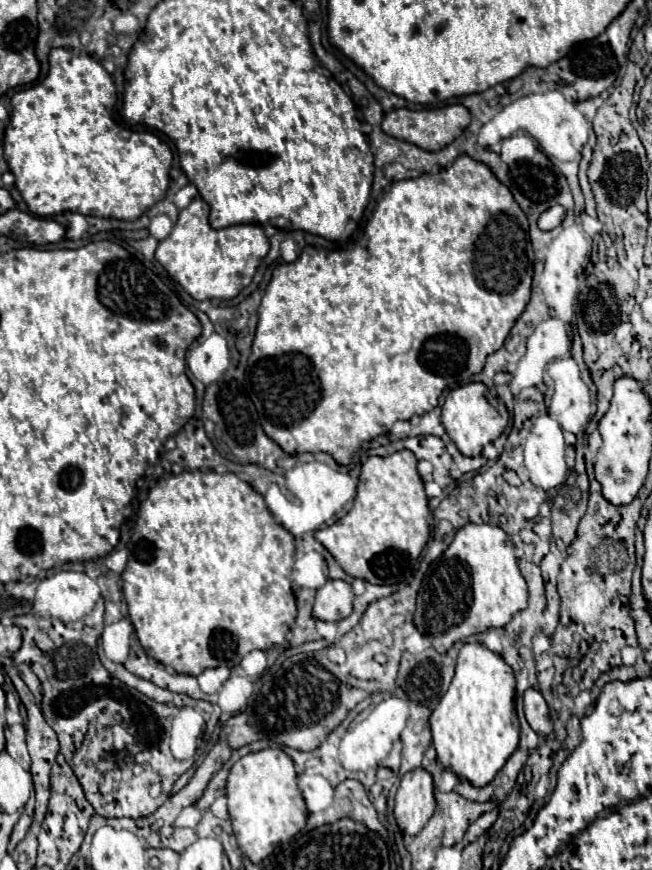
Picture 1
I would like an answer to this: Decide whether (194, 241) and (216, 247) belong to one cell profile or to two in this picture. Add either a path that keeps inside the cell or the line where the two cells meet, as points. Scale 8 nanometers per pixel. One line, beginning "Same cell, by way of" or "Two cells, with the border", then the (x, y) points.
Same cell, by way of (205, 248)

